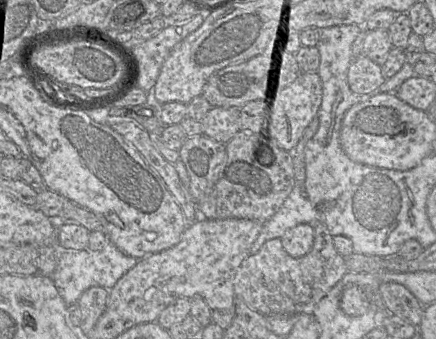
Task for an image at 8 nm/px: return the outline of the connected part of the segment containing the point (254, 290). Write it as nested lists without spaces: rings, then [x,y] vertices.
[[[322,223],[313,225],[313,247],[303,257],[291,257],[284,250],[281,238],[267,241],[257,254],[249,255],[234,278],[235,296],[264,316],[312,313],[321,299],[348,272],[345,257],[334,247],[333,236]]]

